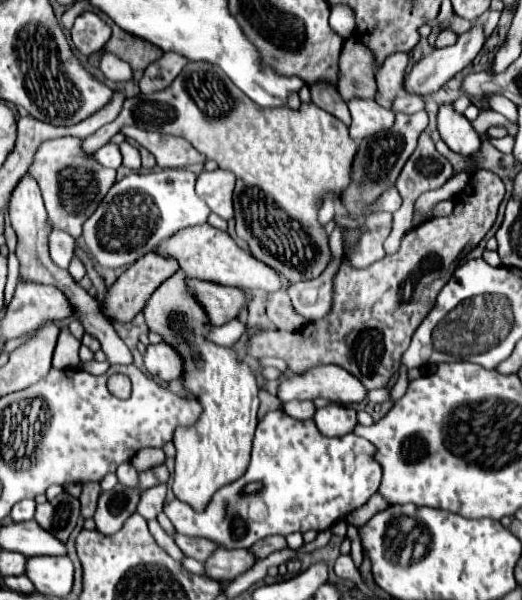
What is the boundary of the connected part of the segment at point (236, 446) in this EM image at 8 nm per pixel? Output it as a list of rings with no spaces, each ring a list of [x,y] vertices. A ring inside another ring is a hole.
[[[174,273],[166,279],[144,305],[144,317],[150,331],[160,333],[184,359],[184,385],[202,403],[200,421],[192,427],[178,427],[174,433],[176,469],[172,491],[176,499],[188,503],[194,511],[204,511],[212,495],[244,475],[250,463],[252,437],[258,423],[258,383],[248,365],[236,359],[228,347],[214,345],[204,339],[210,321],[202,307],[186,289],[186,275]]]

